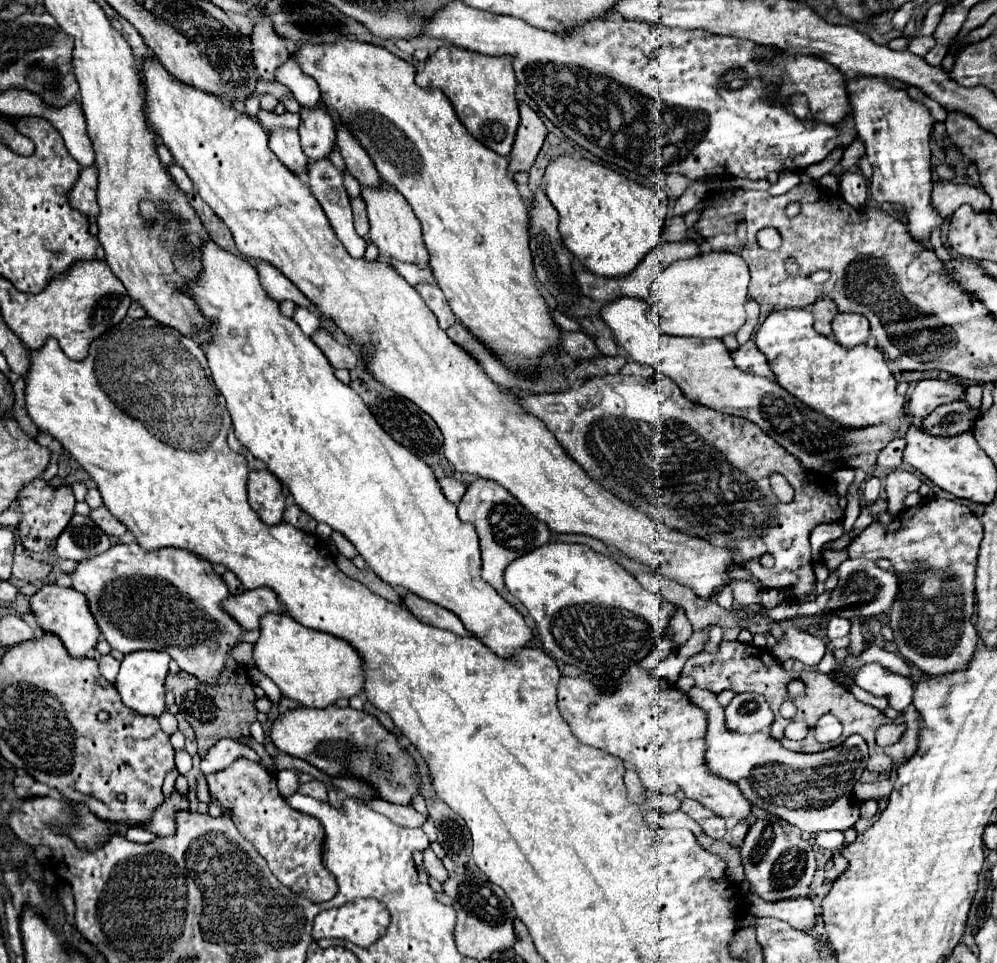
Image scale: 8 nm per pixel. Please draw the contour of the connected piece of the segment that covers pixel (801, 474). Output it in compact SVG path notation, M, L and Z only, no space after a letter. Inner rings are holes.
M659 372L651 378L621 374L597 376L579 388L521 398L521 404L543 420L565 452L619 500L629 502L635 510L649 514L667 528L729 548L733 552L733 564L749 570L763 588L777 588L787 594L795 592L789 598L797 600L815 594L817 578L811 564L809 534L821 522L841 522L845 512L837 504L839 496L833 478L805 470L797 458L765 436L757 424L689 402L679 386ZM773 472L783 474L793 486L795 498L789 504L779 502L773 494L769 484ZM763 554L775 558L773 568L761 566L759 560Z

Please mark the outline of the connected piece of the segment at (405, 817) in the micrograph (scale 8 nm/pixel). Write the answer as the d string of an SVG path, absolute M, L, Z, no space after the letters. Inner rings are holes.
M371 800L367 802L367 806L371 806L373 810L385 814L391 822L399 824L399 826L407 826L407 828L421 828L427 822L425 814L419 814L413 806L395 806L391 802L385 800Z

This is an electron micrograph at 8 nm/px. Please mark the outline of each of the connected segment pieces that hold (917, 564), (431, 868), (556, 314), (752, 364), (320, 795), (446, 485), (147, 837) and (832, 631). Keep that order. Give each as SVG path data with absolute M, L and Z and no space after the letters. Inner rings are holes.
M925 498L917 506L899 512L887 528L875 520L847 548L849 558L887 558L901 576L901 592L893 602L889 626L901 656L929 676L967 668L977 650L979 636L971 616L981 538L981 520L967 506L947 498Z
M425 848L425 852L423 852L423 866L425 866L427 874L431 874L433 878L437 878L439 882L443 882L449 876L447 870L445 870L445 866L443 866L443 862L435 856L435 852L431 848Z
M555 310L551 312L551 316L553 318L553 321L557 326L561 327L564 331L581 331L590 336L582 327L578 325L578 323L569 318L568 316L560 313L559 311Z
M753 340L741 344L737 350L731 352L737 368L741 368L743 372L751 372L751 374L757 374L757 376L765 376L769 380L775 380L773 378L773 372L763 356L763 352L755 346Z
M311 780L311 782L305 782L299 786L299 792L301 794L307 794L307 796L313 796L317 800L327 800L327 786L323 782L317 782L317 780Z
M453 476L439 478L439 486L441 486L443 494L447 496L447 500L451 500L453 504L457 504L461 500L461 496L465 494L465 484L461 484L459 480L455 480Z
M129 826L125 830L125 838L131 840L131 842L151 842L155 838L155 834L153 832L147 832L147 830L139 828L139 826Z
M835 614L830 616L826 626L827 636L833 640L844 637L850 633L851 622L848 619L841 618Z

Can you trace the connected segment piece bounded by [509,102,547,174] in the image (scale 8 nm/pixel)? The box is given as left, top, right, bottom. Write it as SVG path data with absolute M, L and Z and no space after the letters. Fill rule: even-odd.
M525 102L519 104L519 110L521 110L521 124L517 130L513 152L509 156L511 174L527 172L533 166L533 162L547 138L547 128L545 128L543 120L537 116L537 112L531 106L527 106Z

